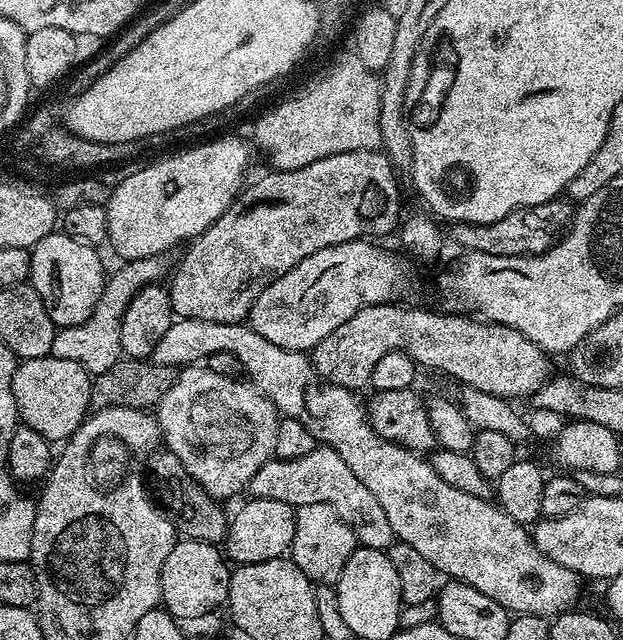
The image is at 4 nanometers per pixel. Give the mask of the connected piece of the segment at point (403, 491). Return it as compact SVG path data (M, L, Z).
M176 318L169 329L165 329L165 337L157 341L155 352L149 359L161 366L182 369L188 365L202 364L213 354L225 353L236 358L245 373L247 370L246 378L275 406L280 416L303 422L311 431L316 444L332 447L337 452L341 461L353 469L353 477L357 477L357 481L361 481L361 485L365 485L369 493L377 497L381 509L385 509L385 517L389 517L389 525L393 525L396 540L413 545L413 549L417 549L417 553L421 553L421 557L425 557L425 561L429 561L444 576L473 585L473 589L481 589L485 597L493 597L493 601L515 615L555 617L574 604L571 602L579 595L581 579L572 568L557 565L557 561L543 554L528 528L513 521L513 517L505 514L491 499L473 497L473 493L453 489L449 481L441 481L441 477L422 454L382 439L367 422L364 404L359 404L360 396L347 387L325 383L304 352L281 349L273 345L273 341L265 341L265 337L261 337L261 333L257 333L246 322L218 323Z

